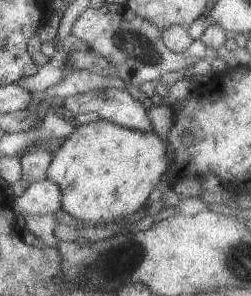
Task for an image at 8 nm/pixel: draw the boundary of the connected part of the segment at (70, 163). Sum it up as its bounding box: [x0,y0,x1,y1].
[45,118,170,225]

